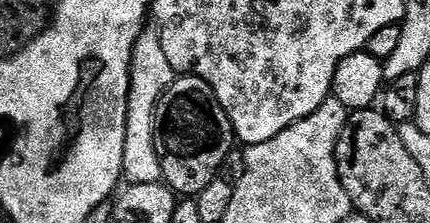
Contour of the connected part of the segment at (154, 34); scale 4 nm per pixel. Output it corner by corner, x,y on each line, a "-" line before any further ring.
145,25
144,31
134,44
130,60
130,96
126,108
126,144
122,147
122,178
129,186
154,184
163,179
162,164
158,160
158,148
154,148
154,116
166,88
178,75
170,68
170,60
162,48
162,36
155,25

